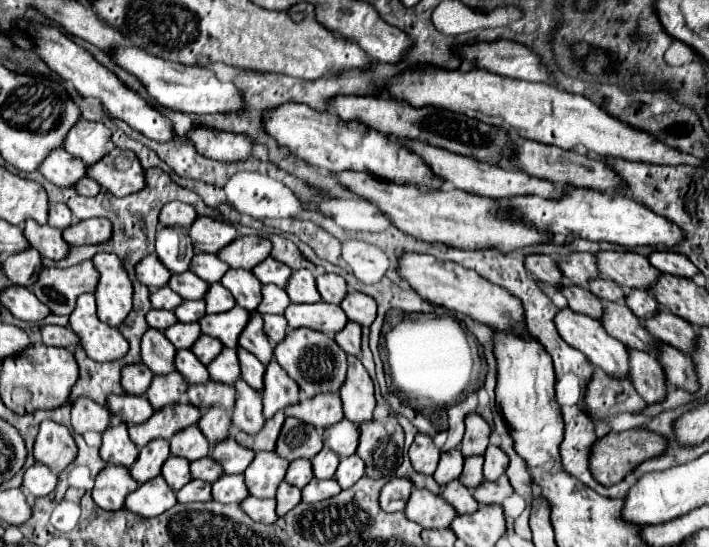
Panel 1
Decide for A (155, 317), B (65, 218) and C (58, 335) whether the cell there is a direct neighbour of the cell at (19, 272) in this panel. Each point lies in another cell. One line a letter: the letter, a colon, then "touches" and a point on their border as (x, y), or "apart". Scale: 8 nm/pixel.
A: apart
B: apart
C: apart

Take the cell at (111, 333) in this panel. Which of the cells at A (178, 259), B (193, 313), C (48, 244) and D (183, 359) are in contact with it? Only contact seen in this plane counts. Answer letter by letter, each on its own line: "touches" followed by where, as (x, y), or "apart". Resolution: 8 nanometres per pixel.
A: apart
B: apart
C: apart
D: apart

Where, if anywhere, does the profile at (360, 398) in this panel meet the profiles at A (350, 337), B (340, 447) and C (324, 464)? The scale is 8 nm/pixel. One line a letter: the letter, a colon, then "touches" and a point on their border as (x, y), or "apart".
A: touches (353, 355)
B: touches (350, 420)
C: apart

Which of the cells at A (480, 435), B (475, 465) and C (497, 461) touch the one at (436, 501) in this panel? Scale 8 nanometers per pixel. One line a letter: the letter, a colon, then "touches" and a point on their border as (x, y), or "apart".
A: apart
B: apart
C: apart

